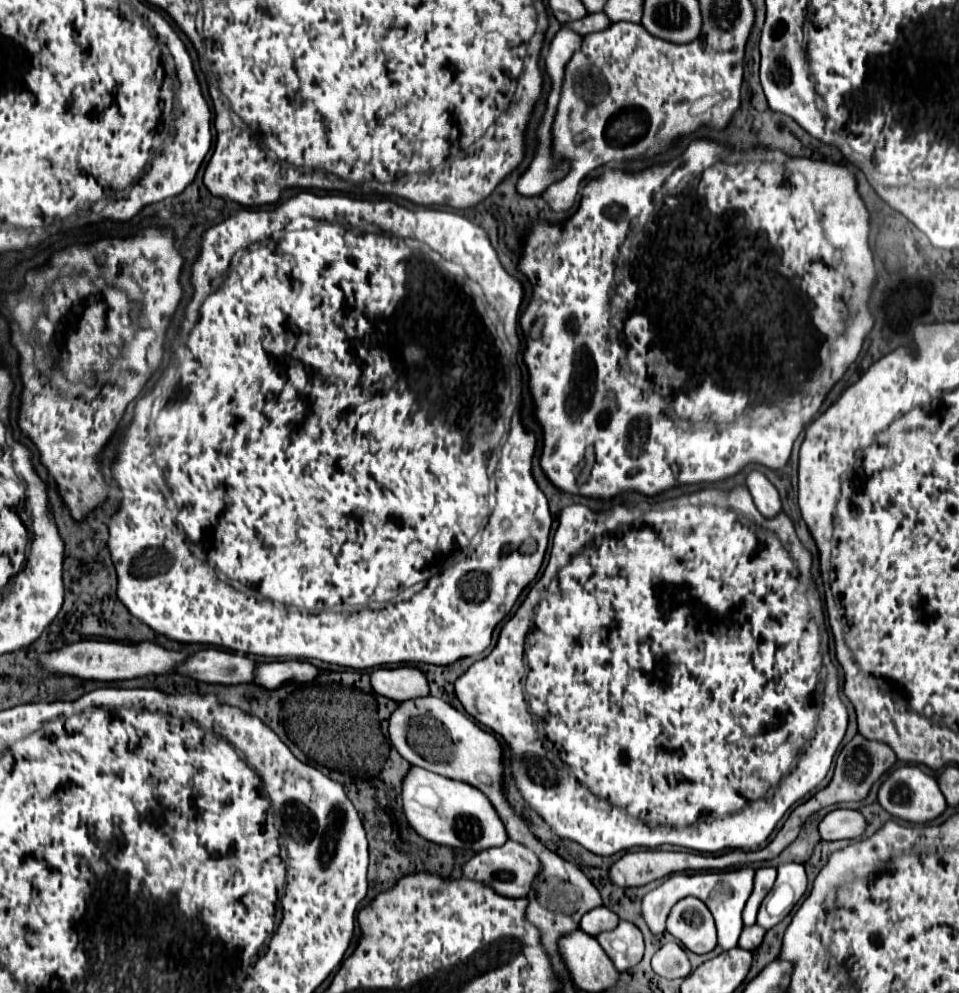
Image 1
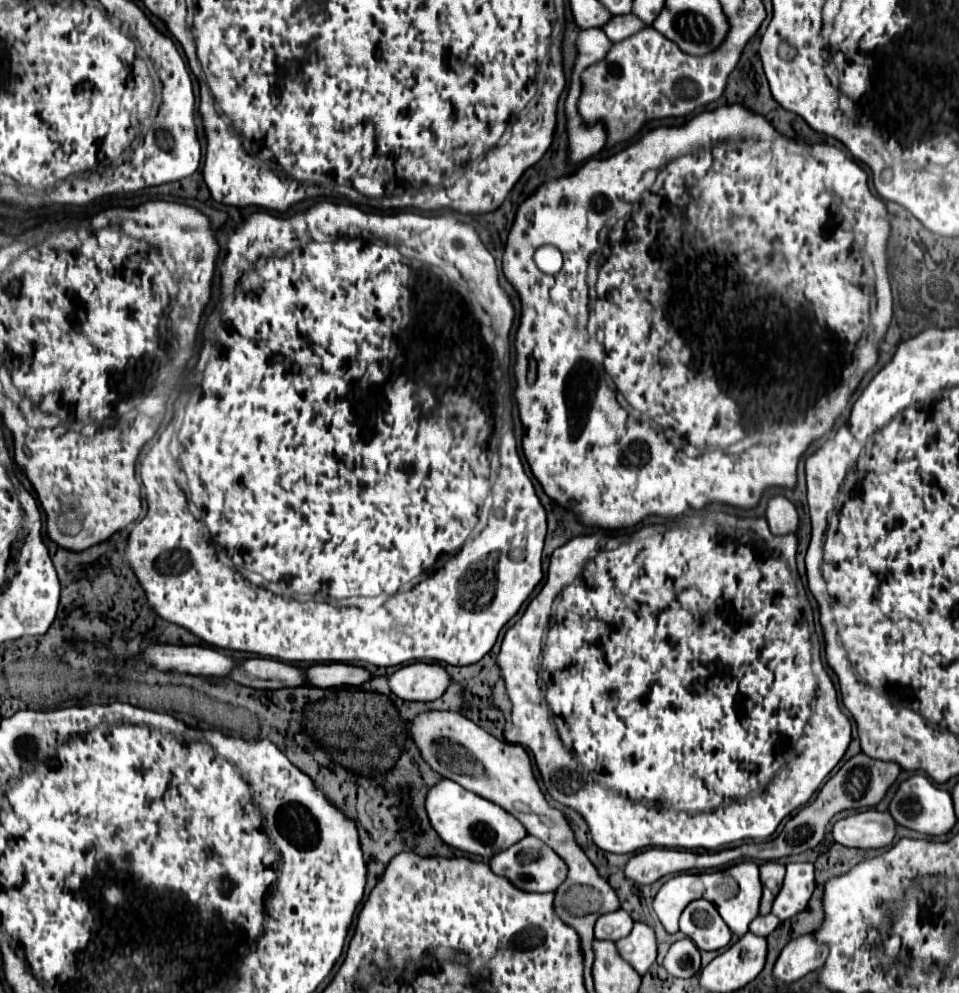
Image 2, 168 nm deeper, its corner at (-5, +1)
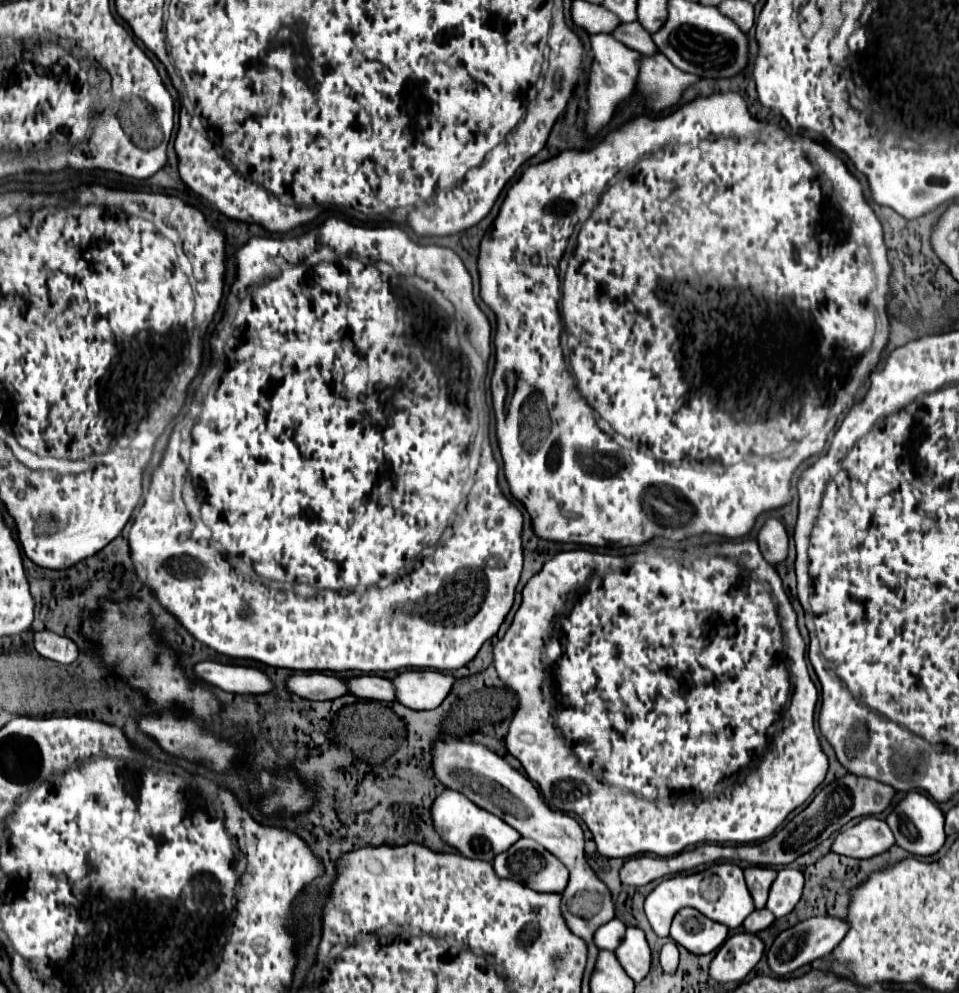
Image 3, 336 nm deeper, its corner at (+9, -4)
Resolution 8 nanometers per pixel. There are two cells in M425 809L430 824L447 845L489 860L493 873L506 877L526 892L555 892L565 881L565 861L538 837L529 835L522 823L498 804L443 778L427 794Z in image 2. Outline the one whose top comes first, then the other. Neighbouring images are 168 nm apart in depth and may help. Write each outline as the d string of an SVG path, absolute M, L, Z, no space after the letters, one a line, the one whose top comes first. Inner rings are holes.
M443 778L430 789L425 809L432 828L442 841L465 853L479 855L483 860L490 860L529 835L524 825L511 813L450 779Z
M526 835L524 839L515 843L513 847L505 849L489 860L493 873L506 877L515 888L526 892L555 892L565 881L568 868L565 861L557 855L549 845L538 837Z

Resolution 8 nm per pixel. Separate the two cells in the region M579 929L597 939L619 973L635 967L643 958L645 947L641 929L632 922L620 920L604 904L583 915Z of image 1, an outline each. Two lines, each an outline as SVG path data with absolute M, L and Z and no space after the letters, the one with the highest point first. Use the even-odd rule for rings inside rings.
M603 904L582 916L579 929L584 930L590 936L595 936L599 932L612 930L613 927L617 927L618 922L620 922L620 919L617 917L617 914Z
M620 920L617 927L594 936L605 950L615 969L622 973L636 966L644 955L644 937L632 922Z

